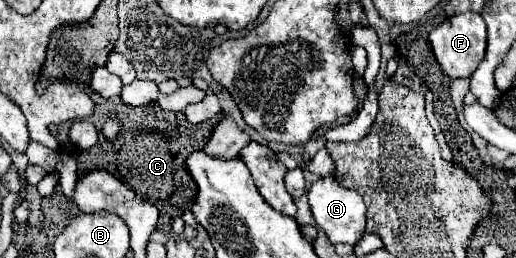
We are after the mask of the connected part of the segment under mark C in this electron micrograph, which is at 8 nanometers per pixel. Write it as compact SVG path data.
M91 91L91 99L95 103L95 111L89 117L89 121L101 131L105 119L119 119L121 129L113 141L101 135L99 145L107 147L107 151L105 149L103 153L83 151L75 155L79 161L79 175L91 169L109 169L123 183L129 183L143 199L151 201L159 209L161 217L159 217L157 229L163 233L169 231L173 219L179 217L185 209L189 209L195 203L197 185L185 167L187 153L193 153L197 149L193 147L193 135L181 135L175 123L155 123L159 121L159 115L163 113L163 109L157 103L131 107L131 105L123 105L119 97L103 99L101 95L93 91Z

